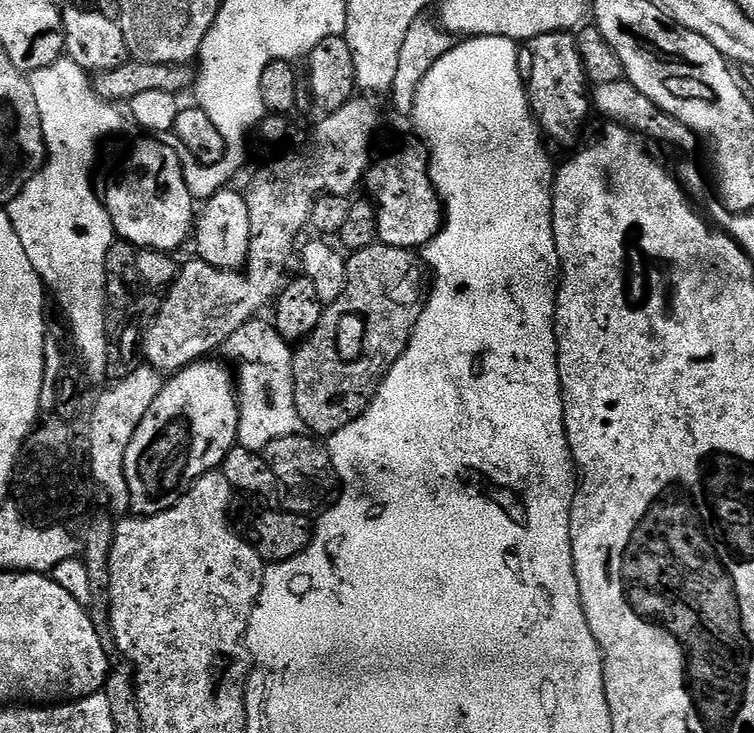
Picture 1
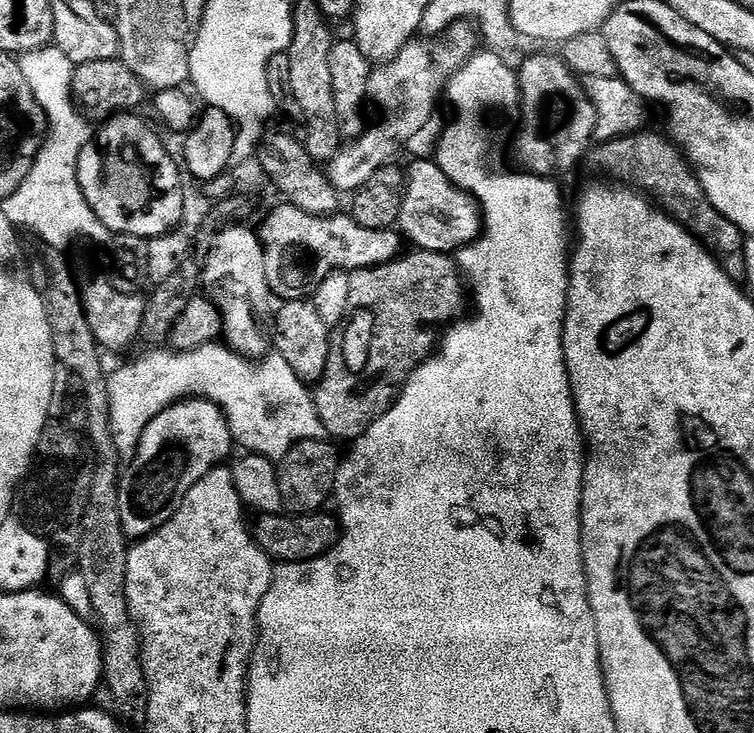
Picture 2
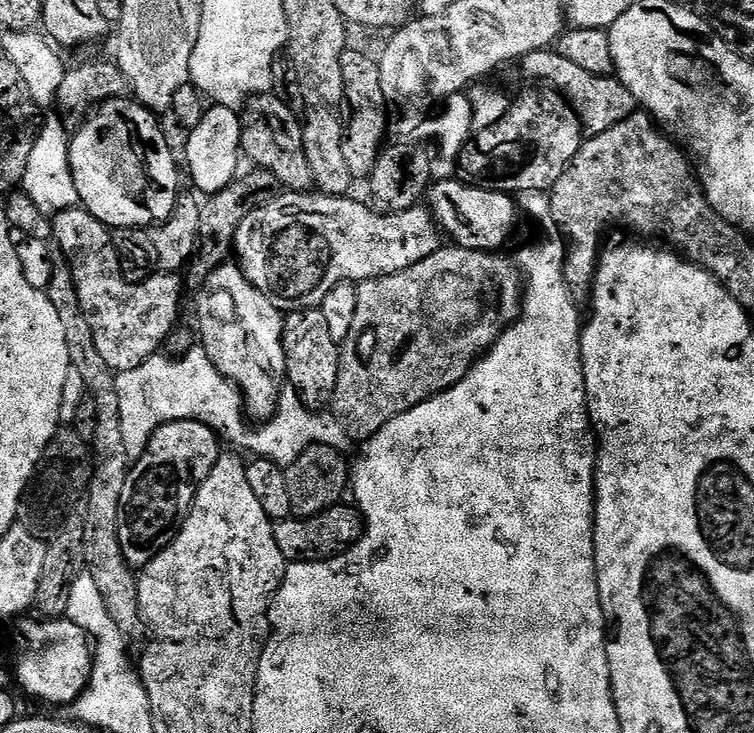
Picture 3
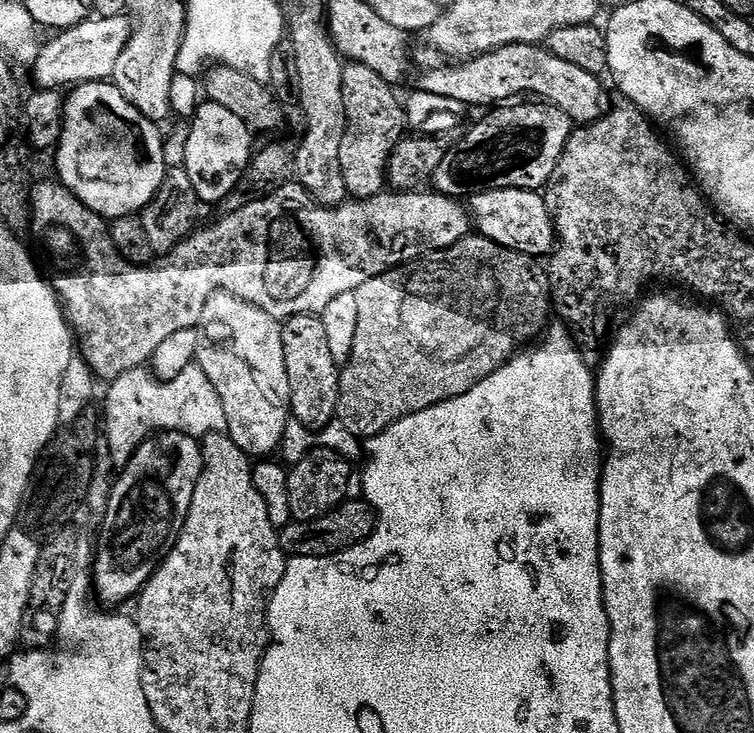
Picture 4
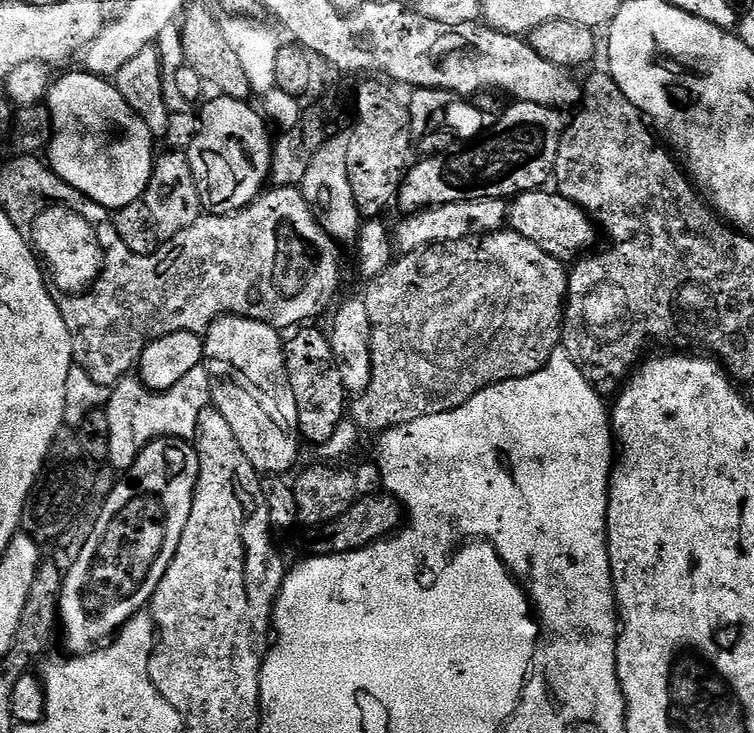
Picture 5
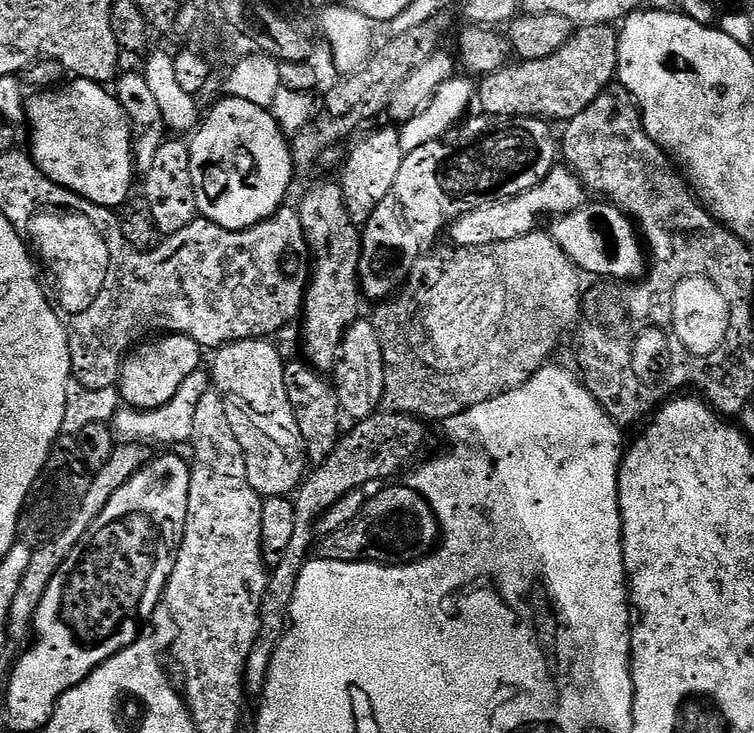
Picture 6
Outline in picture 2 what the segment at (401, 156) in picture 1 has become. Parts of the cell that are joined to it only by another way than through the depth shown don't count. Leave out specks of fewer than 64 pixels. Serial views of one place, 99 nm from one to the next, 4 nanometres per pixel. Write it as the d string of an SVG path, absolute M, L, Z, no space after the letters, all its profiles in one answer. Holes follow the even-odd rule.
M413 159L412 165L406 168L406 179L404 181L404 196L401 198L401 210L398 219L398 231L405 241L408 240L412 243L413 249L421 252L442 252L445 254L455 254L460 251L461 248L465 248L467 244L472 243L477 236L482 232L482 213L480 211L480 205L477 204L476 199L472 197L468 192L464 192L457 184L452 184L450 178L446 178L446 174L441 170L435 162L435 159Z

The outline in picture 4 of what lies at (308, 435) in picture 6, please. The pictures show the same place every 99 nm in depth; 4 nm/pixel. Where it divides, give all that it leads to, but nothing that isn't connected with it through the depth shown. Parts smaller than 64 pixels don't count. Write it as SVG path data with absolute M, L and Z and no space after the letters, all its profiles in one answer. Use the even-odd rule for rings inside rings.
M319 315L292 316L282 324L286 374L290 378L291 419L313 430L322 430L336 420L341 369L330 355L326 326Z

